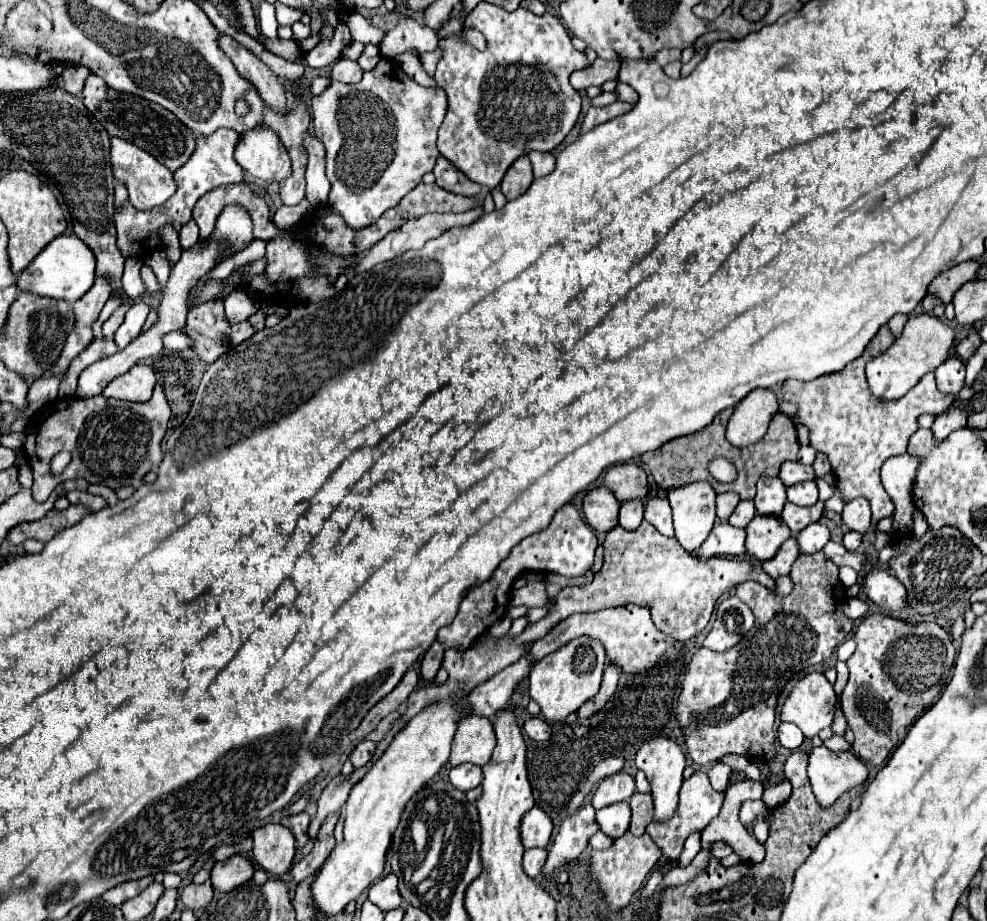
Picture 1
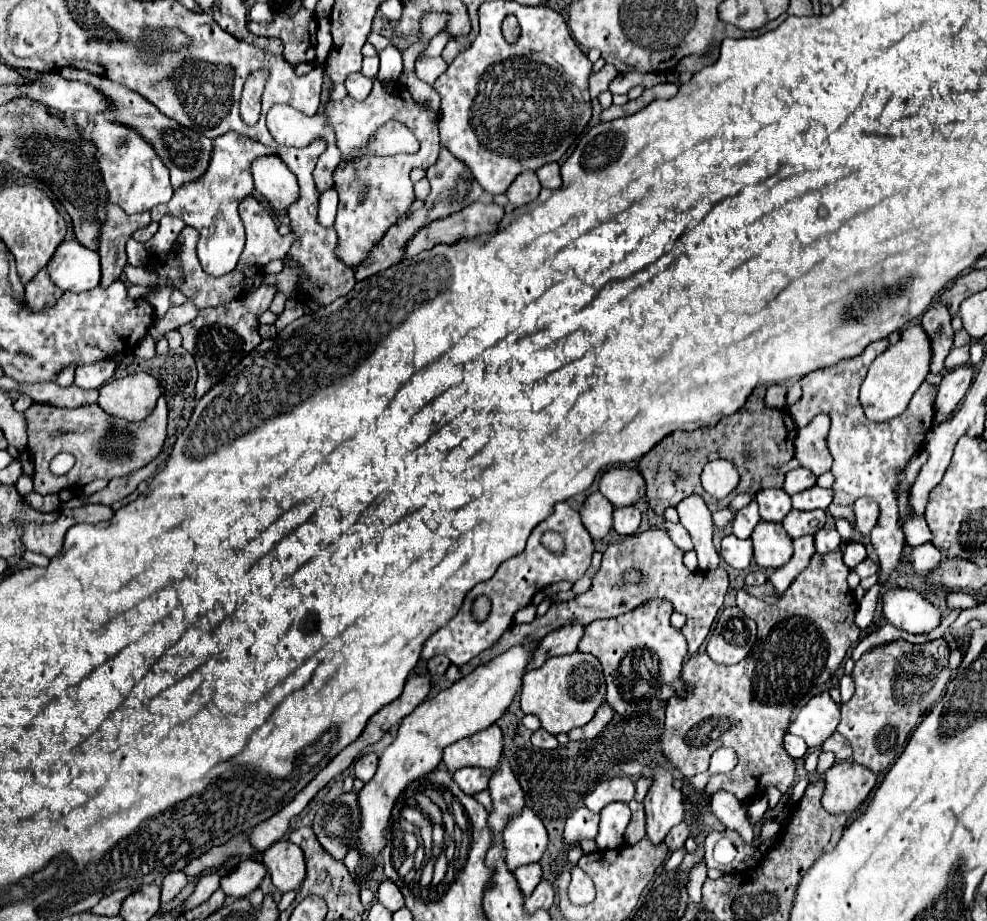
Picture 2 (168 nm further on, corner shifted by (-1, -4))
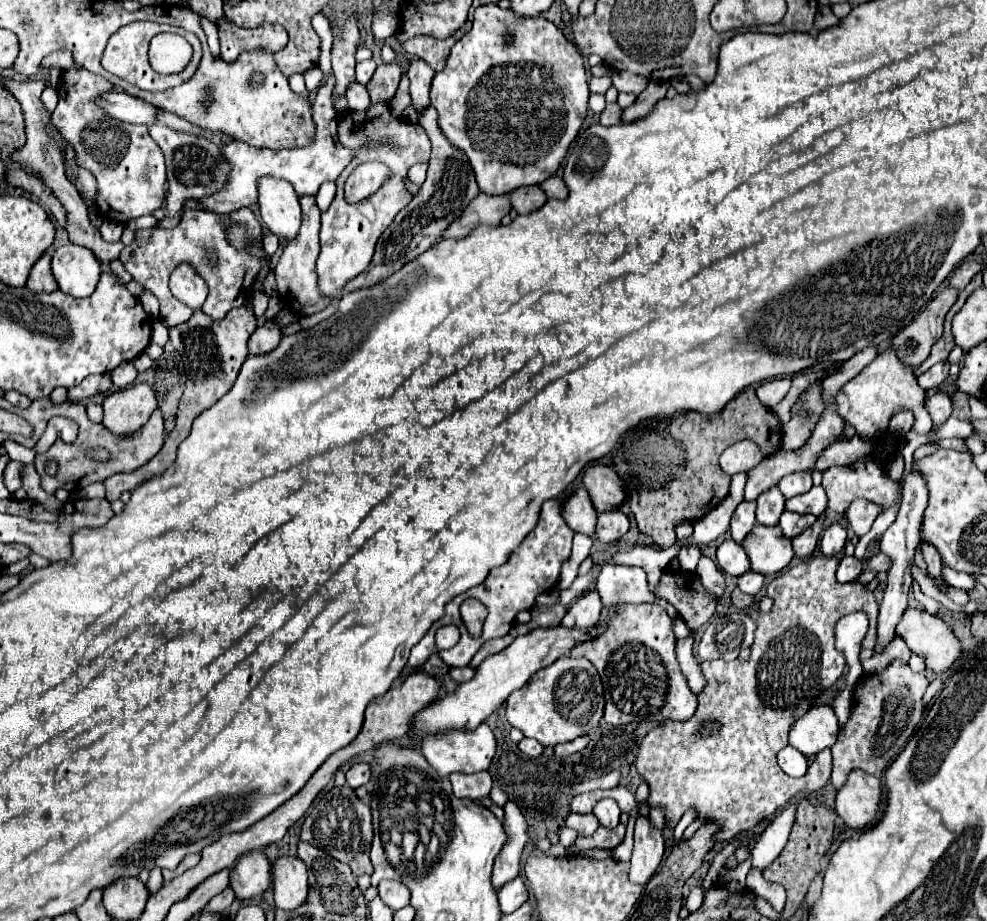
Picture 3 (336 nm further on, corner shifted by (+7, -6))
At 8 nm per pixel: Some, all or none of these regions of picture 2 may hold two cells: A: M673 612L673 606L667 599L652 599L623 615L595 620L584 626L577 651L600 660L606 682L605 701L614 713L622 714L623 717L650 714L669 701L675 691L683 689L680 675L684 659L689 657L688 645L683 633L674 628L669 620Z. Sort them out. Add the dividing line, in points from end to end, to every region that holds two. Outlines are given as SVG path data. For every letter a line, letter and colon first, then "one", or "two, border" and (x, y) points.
A: one

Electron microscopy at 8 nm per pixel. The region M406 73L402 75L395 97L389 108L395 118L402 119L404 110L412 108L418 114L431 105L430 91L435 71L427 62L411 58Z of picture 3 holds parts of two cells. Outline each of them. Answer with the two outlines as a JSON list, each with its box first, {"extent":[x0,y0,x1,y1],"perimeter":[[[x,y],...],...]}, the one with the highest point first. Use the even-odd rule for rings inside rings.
[{"extent":[405,58,435,114],"perimeter":[[[411,58],[409,67],[405,68],[405,75],[410,83],[411,108],[418,114],[431,105],[430,91],[435,71],[427,62],[421,59]]]},{"extent":[389,74,412,119],"perimeter":[[[403,74],[399,86],[395,93],[395,97],[389,103],[389,108],[395,118],[402,119],[404,110],[411,108],[412,98],[410,96],[410,83],[408,76]]]}]

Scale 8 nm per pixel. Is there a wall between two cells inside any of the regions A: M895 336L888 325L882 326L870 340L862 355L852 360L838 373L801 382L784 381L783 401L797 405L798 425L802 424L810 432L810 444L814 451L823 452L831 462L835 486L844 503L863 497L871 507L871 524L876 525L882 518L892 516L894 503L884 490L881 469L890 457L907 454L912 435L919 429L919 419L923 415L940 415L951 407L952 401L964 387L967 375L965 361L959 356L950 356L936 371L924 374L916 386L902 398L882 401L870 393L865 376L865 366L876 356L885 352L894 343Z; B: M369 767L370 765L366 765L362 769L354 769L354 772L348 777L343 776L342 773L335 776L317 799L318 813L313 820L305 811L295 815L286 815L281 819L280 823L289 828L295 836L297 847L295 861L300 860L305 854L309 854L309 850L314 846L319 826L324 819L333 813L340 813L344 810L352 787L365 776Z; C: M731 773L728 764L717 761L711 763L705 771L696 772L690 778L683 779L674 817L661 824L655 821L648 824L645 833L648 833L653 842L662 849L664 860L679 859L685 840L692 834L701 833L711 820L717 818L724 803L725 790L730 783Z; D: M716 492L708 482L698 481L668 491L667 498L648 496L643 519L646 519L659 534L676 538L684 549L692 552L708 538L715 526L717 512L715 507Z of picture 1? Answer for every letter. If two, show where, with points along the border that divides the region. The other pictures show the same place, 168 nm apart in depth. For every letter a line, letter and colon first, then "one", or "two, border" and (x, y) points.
A: two, border (935, 371), (936, 386), (943, 393), (949, 393), (954, 397)
B: two, border (311, 819), (308, 826), (309, 839), (303, 848), (297, 849)
C: two, border (705, 771), (709, 784), (715, 790), (724, 792)
D: two, border (667, 498), (666, 500), (672, 513), (675, 536)

